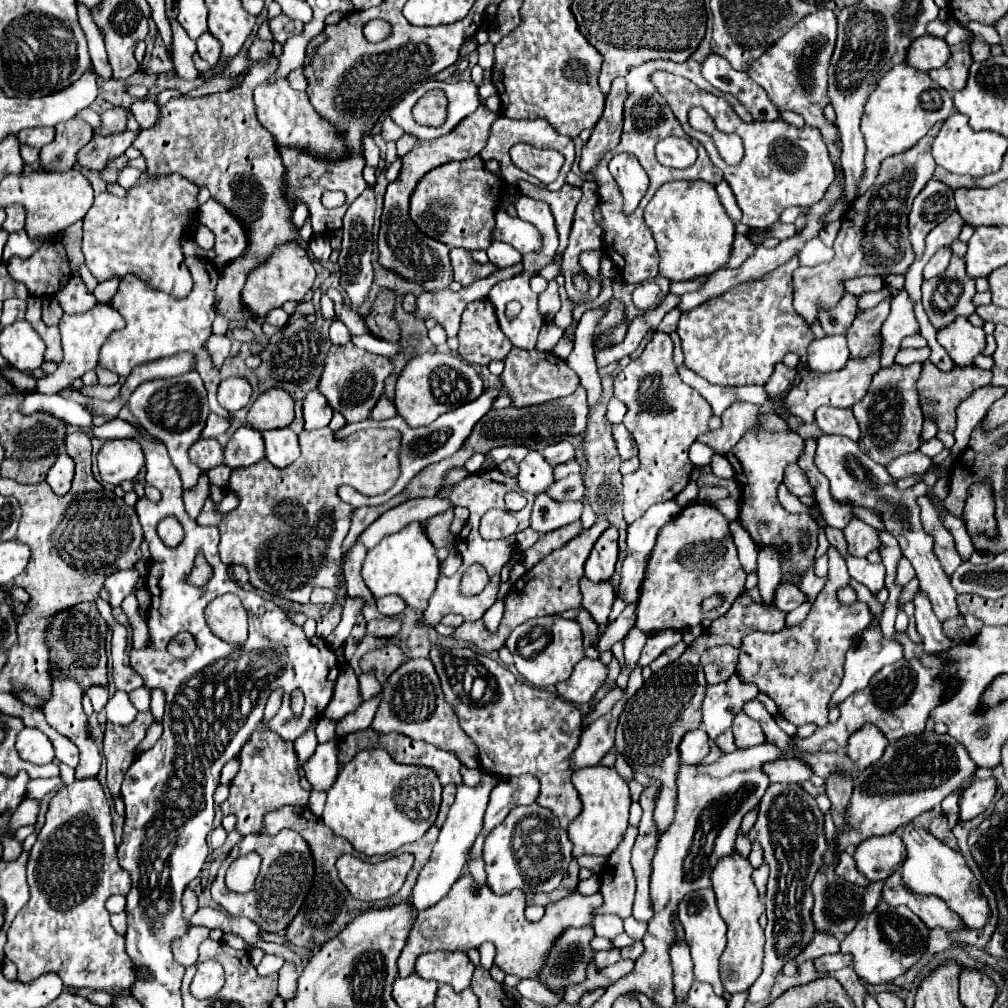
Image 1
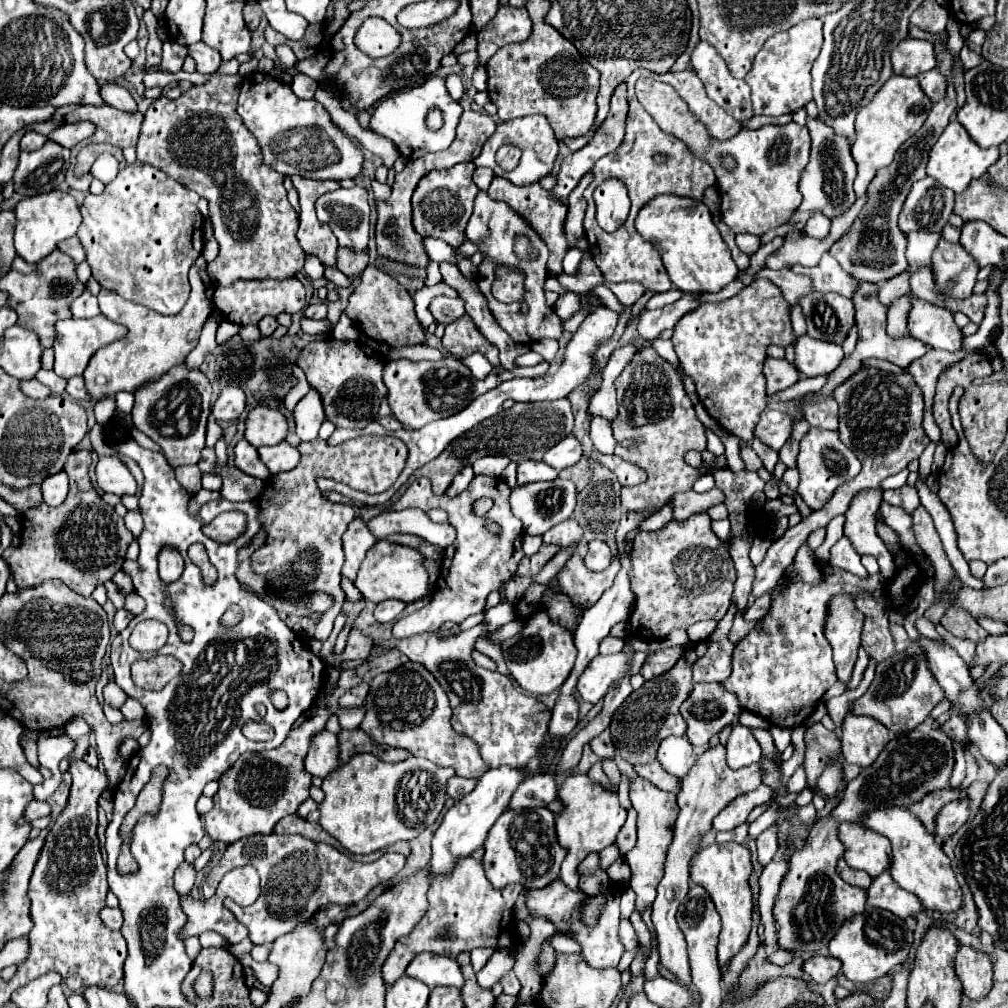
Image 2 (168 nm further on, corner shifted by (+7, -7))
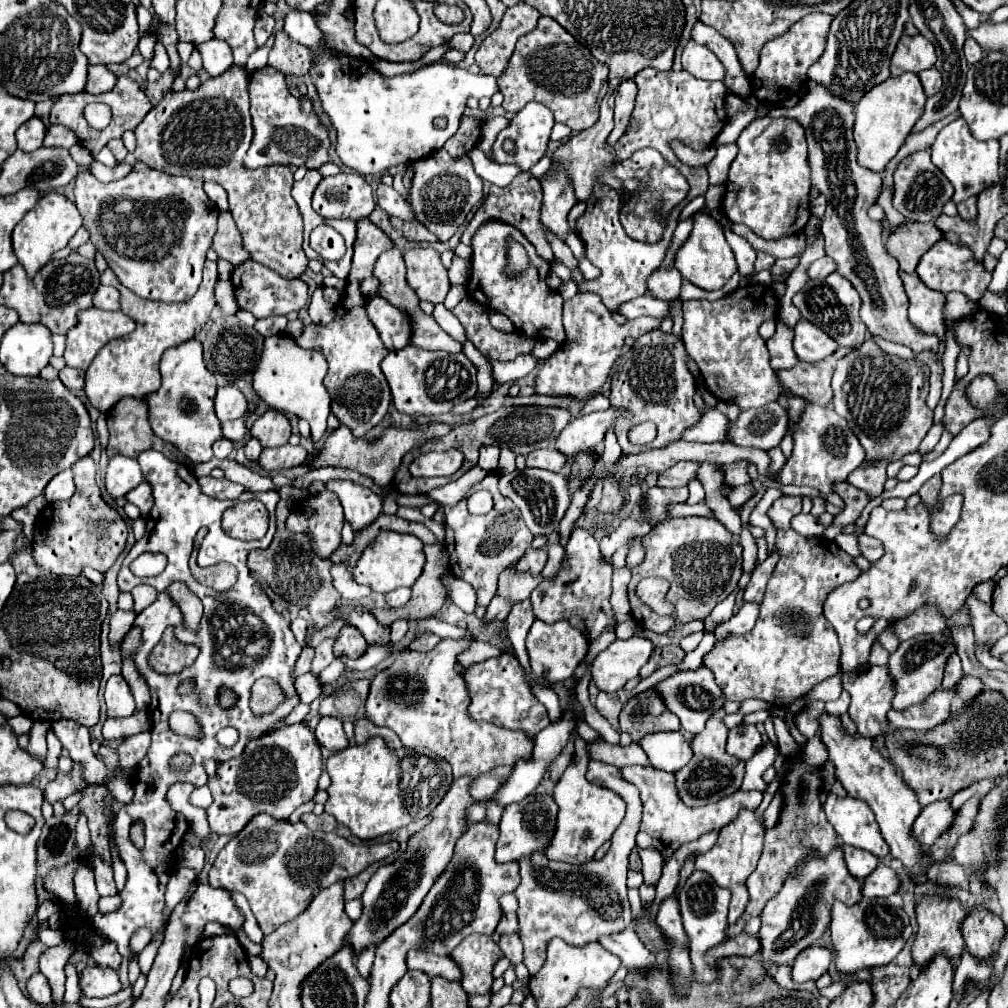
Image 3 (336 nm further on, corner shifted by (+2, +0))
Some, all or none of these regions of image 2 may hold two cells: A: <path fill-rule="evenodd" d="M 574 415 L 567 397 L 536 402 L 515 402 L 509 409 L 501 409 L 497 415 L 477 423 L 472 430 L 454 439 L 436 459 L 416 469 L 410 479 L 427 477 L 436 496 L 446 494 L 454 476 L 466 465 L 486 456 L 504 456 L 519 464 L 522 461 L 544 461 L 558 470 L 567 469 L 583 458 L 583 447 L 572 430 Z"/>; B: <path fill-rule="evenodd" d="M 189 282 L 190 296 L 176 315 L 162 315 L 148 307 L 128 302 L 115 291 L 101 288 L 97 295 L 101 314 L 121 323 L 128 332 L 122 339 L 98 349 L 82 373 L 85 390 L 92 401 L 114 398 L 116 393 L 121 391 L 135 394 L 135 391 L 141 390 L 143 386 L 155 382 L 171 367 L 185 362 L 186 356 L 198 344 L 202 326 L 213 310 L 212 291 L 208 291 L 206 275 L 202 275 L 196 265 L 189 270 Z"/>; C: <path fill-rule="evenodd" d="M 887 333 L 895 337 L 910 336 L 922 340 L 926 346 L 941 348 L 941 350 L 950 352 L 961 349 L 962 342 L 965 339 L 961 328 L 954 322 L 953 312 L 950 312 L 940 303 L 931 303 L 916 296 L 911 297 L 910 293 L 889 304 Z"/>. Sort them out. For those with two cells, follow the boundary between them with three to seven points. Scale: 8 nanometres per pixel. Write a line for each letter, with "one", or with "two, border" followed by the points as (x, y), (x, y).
A: two, border (571, 434), (567, 434), (550, 447), (542, 455), (543, 460)
B: one
C: two, border (910, 296), (906, 319), (906, 329), (909, 335)

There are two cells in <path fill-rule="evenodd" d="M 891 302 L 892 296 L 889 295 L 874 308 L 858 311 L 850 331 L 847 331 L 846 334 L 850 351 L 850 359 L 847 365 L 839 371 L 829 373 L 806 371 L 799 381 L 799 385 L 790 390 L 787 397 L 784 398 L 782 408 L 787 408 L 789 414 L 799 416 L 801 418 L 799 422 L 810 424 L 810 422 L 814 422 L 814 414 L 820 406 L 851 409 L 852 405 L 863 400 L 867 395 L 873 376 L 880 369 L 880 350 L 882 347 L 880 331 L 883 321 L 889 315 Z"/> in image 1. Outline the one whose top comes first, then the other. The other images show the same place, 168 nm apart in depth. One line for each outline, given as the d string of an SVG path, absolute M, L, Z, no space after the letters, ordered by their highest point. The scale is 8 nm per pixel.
M889 295L874 308L858 311L850 331L846 334L850 357L866 359L867 356L874 355L875 352L881 350L880 331L883 321L889 315L891 302L892 296Z
M877 351L874 355L867 356L866 359L850 357L847 365L839 371L829 373L806 371L799 381L799 385L790 390L787 397L784 398L782 408L787 408L789 414L799 416L801 418L799 422L804 424L814 422L817 408L823 405L851 409L852 405L859 403L867 395L872 378L879 369L880 351Z

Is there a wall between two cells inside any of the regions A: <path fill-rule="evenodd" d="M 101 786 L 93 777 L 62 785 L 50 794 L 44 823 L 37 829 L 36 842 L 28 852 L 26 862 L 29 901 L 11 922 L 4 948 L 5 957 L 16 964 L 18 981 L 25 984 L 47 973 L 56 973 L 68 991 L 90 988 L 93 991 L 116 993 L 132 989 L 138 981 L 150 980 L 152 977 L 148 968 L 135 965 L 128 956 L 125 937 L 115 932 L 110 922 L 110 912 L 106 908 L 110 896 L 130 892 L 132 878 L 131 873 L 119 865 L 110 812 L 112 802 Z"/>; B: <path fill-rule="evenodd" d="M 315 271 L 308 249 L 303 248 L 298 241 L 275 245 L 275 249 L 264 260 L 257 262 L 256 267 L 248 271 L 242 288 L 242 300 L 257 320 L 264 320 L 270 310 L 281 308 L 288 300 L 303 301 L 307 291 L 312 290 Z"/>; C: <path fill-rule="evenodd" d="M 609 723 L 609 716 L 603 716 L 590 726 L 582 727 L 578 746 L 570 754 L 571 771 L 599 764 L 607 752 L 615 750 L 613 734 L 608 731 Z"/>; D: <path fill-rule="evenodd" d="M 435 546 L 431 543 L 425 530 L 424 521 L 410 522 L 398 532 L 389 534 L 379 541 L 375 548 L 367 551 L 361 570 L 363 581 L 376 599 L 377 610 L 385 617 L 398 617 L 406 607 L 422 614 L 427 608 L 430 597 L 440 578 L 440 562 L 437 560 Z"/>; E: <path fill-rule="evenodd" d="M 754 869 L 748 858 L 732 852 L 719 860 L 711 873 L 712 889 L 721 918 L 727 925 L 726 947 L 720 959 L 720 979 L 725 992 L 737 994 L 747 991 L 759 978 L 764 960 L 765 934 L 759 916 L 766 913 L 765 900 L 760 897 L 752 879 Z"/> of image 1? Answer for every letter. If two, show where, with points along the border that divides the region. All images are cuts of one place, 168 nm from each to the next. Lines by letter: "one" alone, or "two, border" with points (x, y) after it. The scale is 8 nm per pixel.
A: one
B: one
C: one
D: two, border (376, 599), (384, 595), (395, 594), (407, 606)
E: one

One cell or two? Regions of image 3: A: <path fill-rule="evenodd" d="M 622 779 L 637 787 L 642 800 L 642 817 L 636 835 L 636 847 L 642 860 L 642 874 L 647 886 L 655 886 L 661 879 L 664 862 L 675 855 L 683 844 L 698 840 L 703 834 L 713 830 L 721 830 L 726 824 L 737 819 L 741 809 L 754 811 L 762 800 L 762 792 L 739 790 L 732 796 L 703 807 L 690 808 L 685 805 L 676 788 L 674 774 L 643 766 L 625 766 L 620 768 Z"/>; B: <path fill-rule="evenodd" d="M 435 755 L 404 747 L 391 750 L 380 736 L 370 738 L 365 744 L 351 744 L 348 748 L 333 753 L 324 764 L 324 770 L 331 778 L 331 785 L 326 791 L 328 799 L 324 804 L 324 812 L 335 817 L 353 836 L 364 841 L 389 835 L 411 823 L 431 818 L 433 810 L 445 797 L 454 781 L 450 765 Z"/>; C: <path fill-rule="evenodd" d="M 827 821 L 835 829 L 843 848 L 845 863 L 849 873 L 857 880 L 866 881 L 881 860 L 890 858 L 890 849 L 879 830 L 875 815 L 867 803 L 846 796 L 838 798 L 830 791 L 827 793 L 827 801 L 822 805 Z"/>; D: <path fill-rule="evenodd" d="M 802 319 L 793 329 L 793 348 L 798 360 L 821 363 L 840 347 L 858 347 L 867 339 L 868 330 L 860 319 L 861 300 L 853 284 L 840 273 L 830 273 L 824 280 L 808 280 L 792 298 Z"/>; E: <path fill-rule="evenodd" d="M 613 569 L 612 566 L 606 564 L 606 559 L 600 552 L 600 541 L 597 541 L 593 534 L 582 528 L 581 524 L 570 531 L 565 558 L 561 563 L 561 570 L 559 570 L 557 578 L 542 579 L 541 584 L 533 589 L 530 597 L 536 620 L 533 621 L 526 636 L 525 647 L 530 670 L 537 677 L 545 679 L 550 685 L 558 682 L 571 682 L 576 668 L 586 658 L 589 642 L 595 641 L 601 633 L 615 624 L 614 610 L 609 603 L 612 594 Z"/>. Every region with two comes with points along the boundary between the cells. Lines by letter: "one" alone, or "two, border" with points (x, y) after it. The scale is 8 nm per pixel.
A: two, border (638, 849), (654, 849), (659, 854), (663, 863)
B: one
C: two, border (842, 845), (848, 844), (869, 851), (881, 859)
D: two, border (802, 319), (806, 319), (816, 325), (840, 346)
E: two, border (536, 619), (540, 618), (546, 622), (565, 620), (579, 630), (589, 641)

